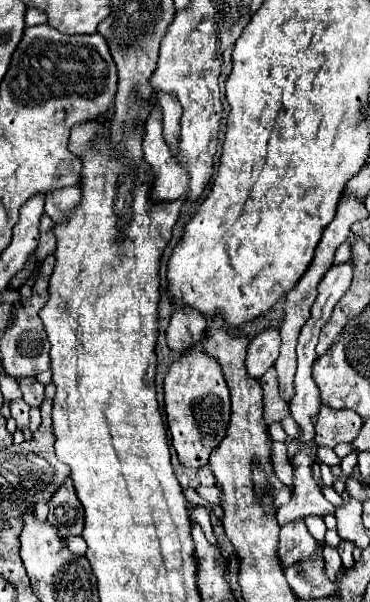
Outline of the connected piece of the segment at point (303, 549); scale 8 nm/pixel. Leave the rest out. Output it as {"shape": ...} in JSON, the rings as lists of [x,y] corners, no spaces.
{"shape":[[[304,518],[292,520],[282,526],[280,530],[280,544],[278,544],[278,556],[282,560],[282,566],[288,568],[290,564],[296,564],[300,560],[310,558],[318,550],[316,540],[310,536]]]}

